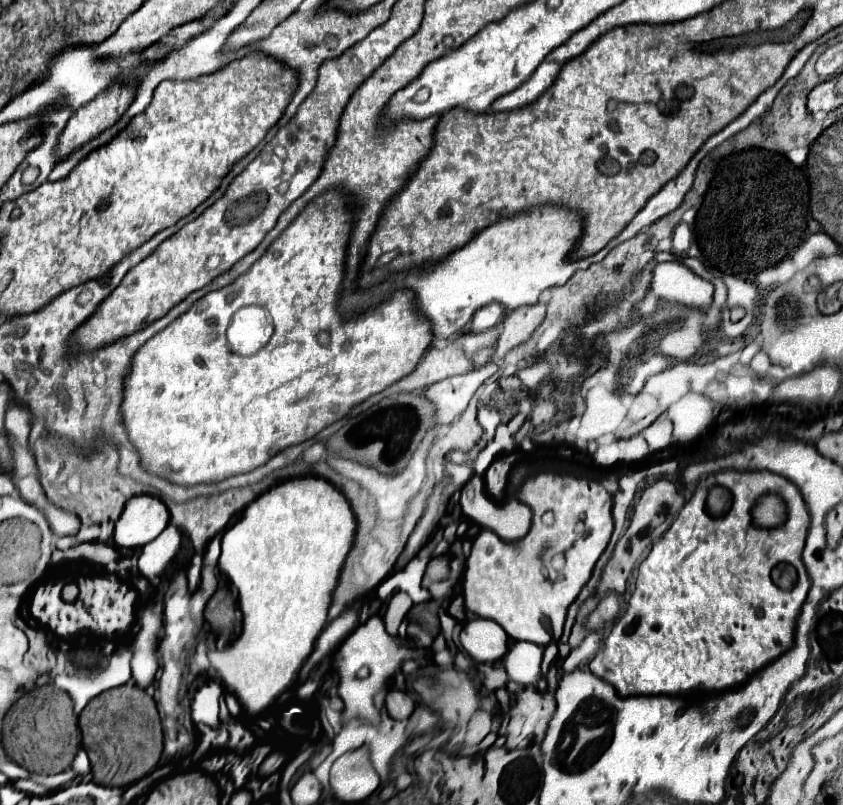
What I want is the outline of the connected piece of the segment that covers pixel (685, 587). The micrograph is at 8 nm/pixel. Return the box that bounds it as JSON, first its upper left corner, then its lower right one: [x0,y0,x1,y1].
[590,470,810,702]

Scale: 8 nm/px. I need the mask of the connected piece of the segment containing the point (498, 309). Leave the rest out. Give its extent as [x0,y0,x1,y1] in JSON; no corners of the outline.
[476,304,504,332]

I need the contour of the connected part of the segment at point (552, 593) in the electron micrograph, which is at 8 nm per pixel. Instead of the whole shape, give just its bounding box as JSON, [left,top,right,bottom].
[464,474,614,646]

